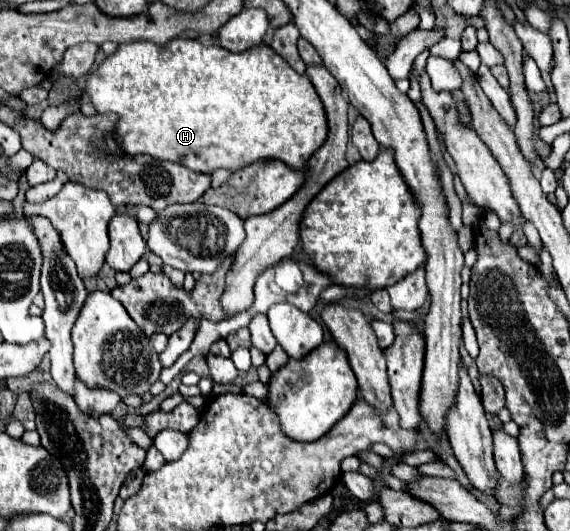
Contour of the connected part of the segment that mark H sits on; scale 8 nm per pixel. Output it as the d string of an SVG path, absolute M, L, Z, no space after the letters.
M173 38L171 42L167 42L165 46L157 46L155 42L129 42L125 46L119 46L115 54L107 56L85 80L85 92L89 94L91 104L95 106L97 112L113 112L119 116L117 124L115 124L115 140L119 144L119 148L123 152L127 152L129 156L137 156L137 154L149 154L153 158L159 160L167 160L167 162L175 162L181 164L193 172L215 172L219 168L227 168L227 170L239 170L245 168L247 164L253 164L257 160L263 158L277 158L283 160L285 164L289 164L291 168L295 166L305 166L307 160L311 158L311 154L325 142L327 138L327 118L325 118L325 110L321 100L317 98L317 92L313 88L313 84L309 84L307 76L297 74L271 46L263 44L263 46L253 46L245 52L229 52L223 50L219 44L203 44L199 40L191 40L191 38Z

